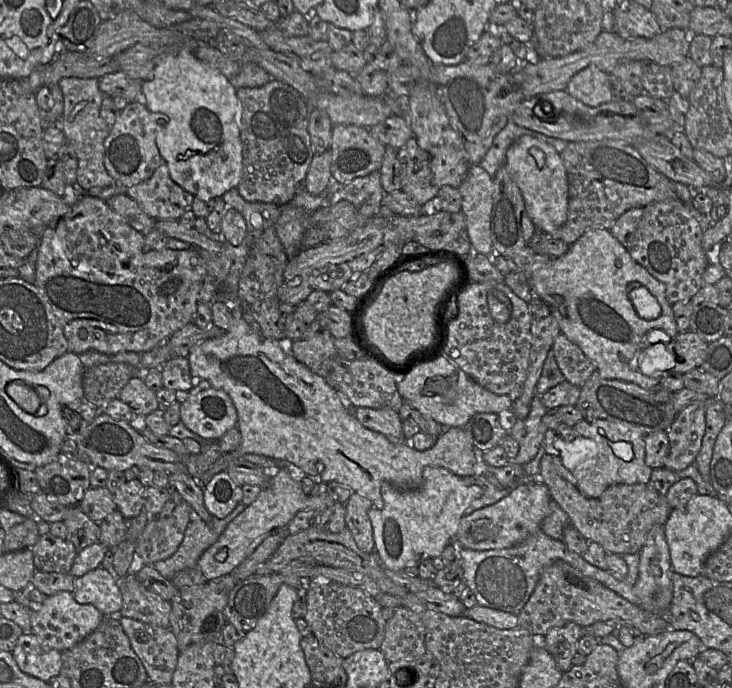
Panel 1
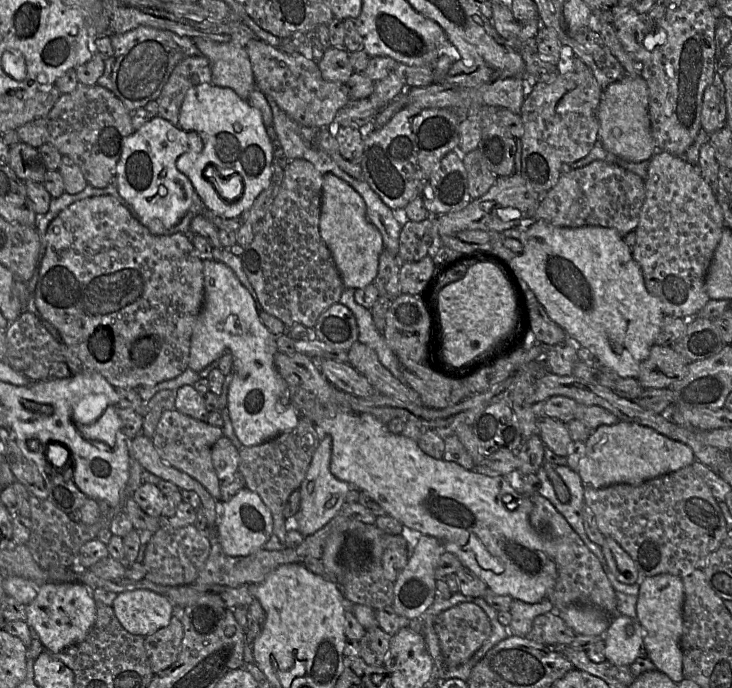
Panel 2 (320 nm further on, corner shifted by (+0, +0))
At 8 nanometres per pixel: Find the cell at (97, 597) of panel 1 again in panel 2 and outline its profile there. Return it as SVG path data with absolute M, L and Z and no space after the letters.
M148 590L119 593L112 608L129 633L143 637L167 627L175 615L175 605L166 596Z

